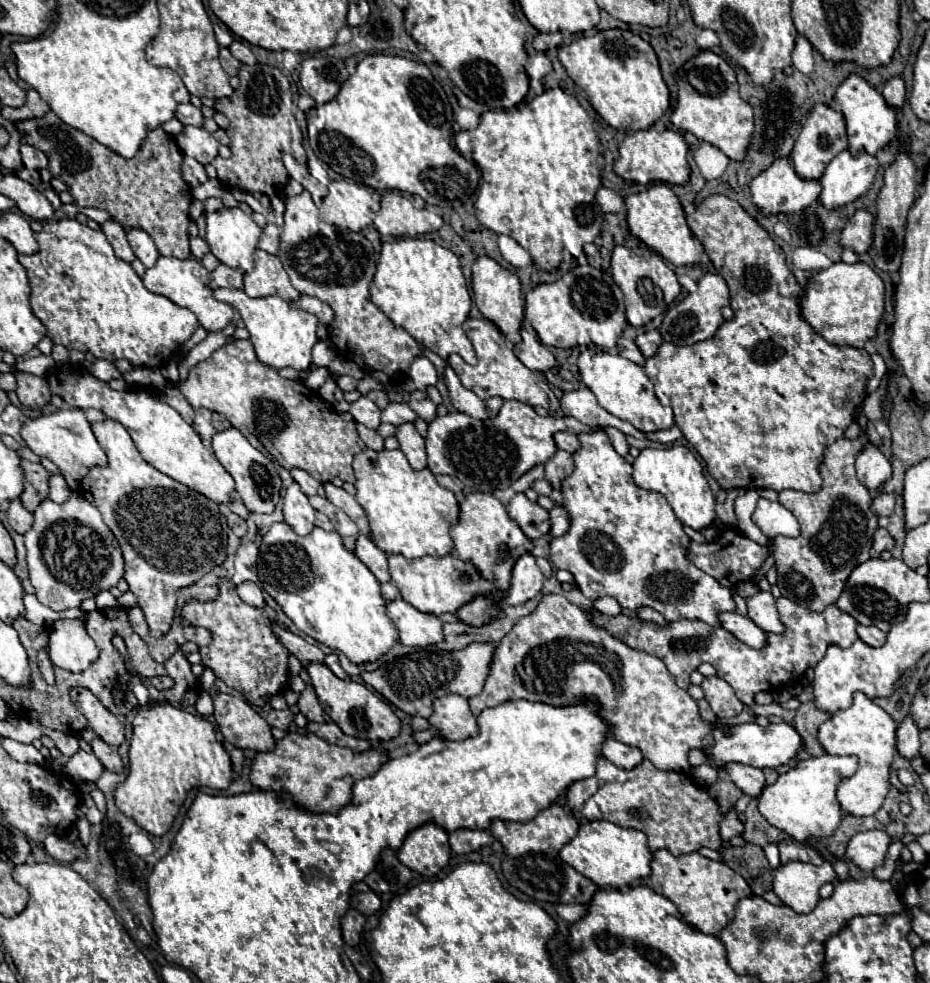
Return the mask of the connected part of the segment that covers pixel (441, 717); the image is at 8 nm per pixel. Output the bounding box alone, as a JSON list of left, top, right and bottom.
[428,695,478,741]

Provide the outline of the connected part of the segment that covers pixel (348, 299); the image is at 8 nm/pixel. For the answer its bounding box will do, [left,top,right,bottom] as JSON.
[278,191,422,379]

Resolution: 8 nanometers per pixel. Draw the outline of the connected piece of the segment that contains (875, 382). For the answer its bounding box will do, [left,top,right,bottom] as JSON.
[866,353,886,393]

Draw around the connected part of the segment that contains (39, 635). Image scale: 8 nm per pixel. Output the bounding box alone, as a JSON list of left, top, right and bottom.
[12,617,48,657]

